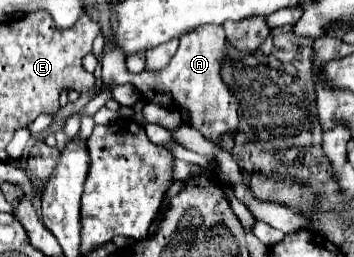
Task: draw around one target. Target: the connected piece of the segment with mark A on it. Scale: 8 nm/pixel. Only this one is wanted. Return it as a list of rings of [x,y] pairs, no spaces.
[[[206,25],[182,35],[180,47],[166,69],[142,71],[136,75],[126,69],[126,55],[114,43],[112,35],[108,35],[108,41],[112,43],[112,47],[102,57],[102,79],[114,79],[114,83],[132,83],[148,103],[188,109],[188,125],[198,129],[210,141],[218,141],[222,133],[234,131],[238,127],[238,99],[220,75],[222,59],[226,59],[226,39],[222,27]]]

